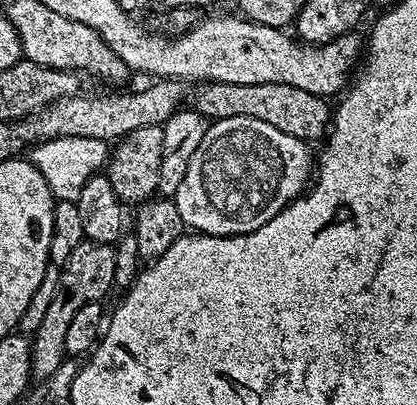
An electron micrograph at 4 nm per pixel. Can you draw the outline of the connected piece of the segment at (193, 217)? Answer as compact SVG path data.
M232 116L228 120L210 122L206 128L204 140L200 140L200 148L196 148L196 152L188 164L188 172L184 176L184 181L180 183L180 188L176 188L172 199L174 207L180 212L183 223L191 231L199 234L215 234L223 238L224 236L232 236L233 234L256 232L256 228L264 228L264 224L268 224L268 220L275 218L286 205L296 198L301 198L307 187L311 185L312 154L310 158L310 150L306 146L309 145L303 139L296 136L288 136L288 132L280 132L280 128L272 128L272 124L264 124L264 120L252 120L248 116Z

